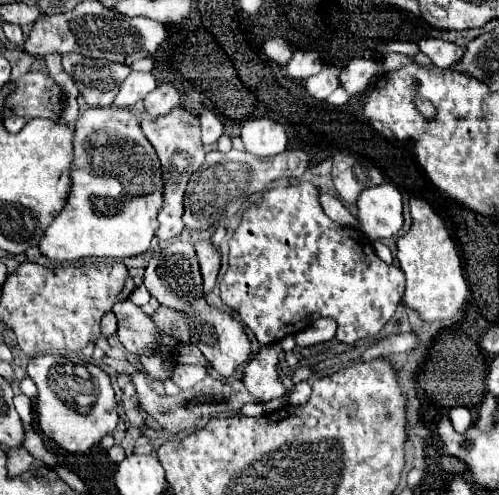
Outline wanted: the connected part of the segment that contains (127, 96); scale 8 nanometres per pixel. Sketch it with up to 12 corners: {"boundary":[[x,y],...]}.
{"boundary":[[134,71],[122,83],[114,105],[132,107],[142,101],[156,79]]}

